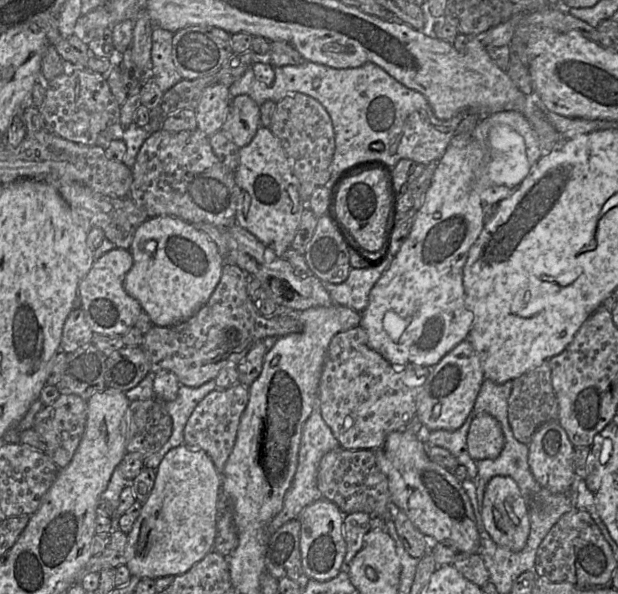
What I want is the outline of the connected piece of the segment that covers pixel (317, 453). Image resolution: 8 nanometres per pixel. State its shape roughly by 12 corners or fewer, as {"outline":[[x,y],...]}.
{"outline":[[315,399],[303,426],[298,465],[283,507],[266,527],[271,536],[324,498],[319,464],[339,446]]}

